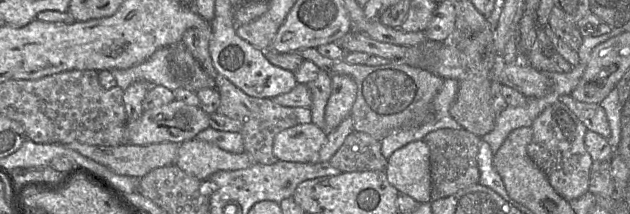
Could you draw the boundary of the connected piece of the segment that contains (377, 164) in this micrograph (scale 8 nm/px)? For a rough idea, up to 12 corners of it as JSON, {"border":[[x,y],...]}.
{"border":[[353,131],[329,163],[385,171],[381,140]]}

